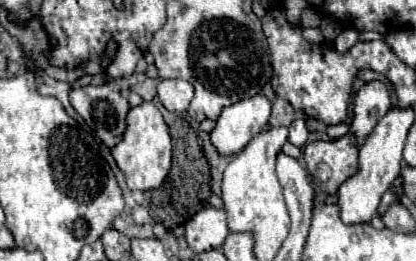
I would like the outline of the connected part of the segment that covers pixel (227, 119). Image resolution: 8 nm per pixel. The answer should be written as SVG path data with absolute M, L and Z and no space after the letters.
M264 95L238 101L224 107L216 119L216 127L210 133L210 143L222 157L236 155L246 143L268 125L270 101Z

